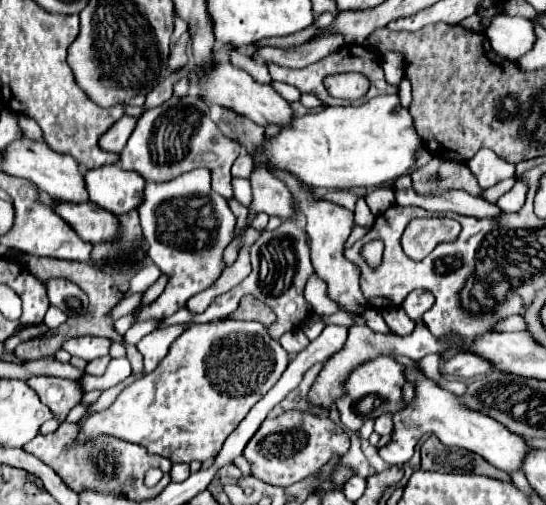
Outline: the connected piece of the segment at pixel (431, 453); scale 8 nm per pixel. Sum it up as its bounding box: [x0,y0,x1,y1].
[422,436,510,480]

